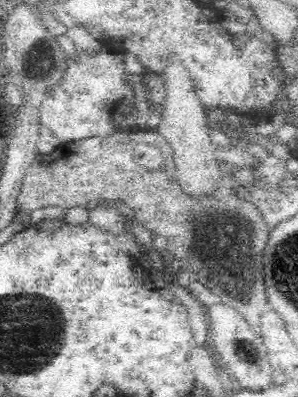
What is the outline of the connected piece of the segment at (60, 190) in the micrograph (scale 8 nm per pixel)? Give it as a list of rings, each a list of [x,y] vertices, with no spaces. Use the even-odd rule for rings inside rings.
[[[154,129],[152,131],[130,132],[118,131],[110,137],[89,137],[80,141],[62,143],[50,155],[40,155],[34,158],[32,166],[28,169],[22,191],[18,197],[19,212],[33,213],[35,210],[47,207],[59,207],[68,211],[76,205],[88,203],[88,201],[100,201],[100,199],[120,199],[136,214],[135,221],[140,221],[146,230],[154,231],[166,238],[167,250],[171,251],[179,264],[189,269],[195,279],[199,280],[220,297],[220,301],[235,308],[247,321],[256,338],[262,339],[262,313],[269,303],[267,287],[264,279],[263,257],[266,245],[270,241],[270,229],[264,218],[264,214],[258,210],[258,206],[252,202],[251,189],[254,188],[254,180],[251,185],[243,187],[240,181],[236,181],[234,175],[226,175],[222,169],[222,175],[217,187],[204,196],[190,196],[180,186],[175,171],[175,157],[173,149],[164,136]],[[136,145],[156,145],[156,151],[164,157],[164,167],[158,171],[148,171],[142,165],[135,164],[132,150]],[[238,189],[248,189],[245,195],[238,196]]]

